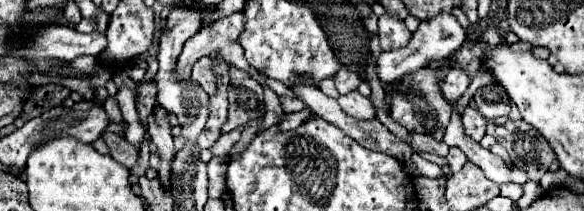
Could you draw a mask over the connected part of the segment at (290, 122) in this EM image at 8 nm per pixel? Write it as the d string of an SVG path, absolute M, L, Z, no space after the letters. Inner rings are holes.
M305 108L305 110L301 110L301 112L295 112L295 114L287 114L287 116L283 116L283 120L279 122L279 128L281 130L293 130L293 128L297 128L303 120L307 120L311 116L311 110L309 108Z

